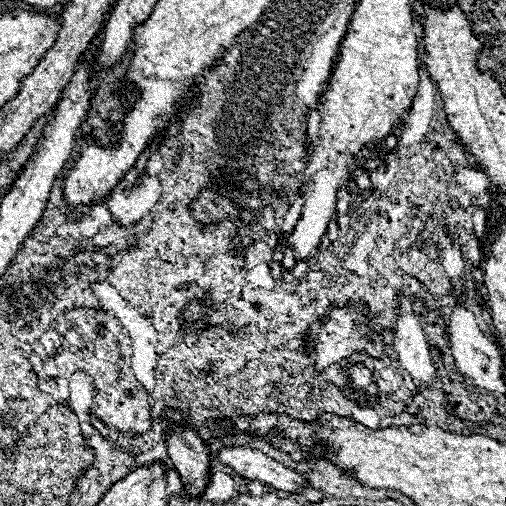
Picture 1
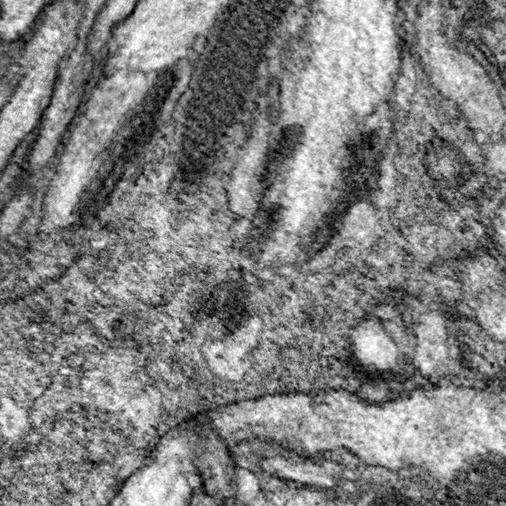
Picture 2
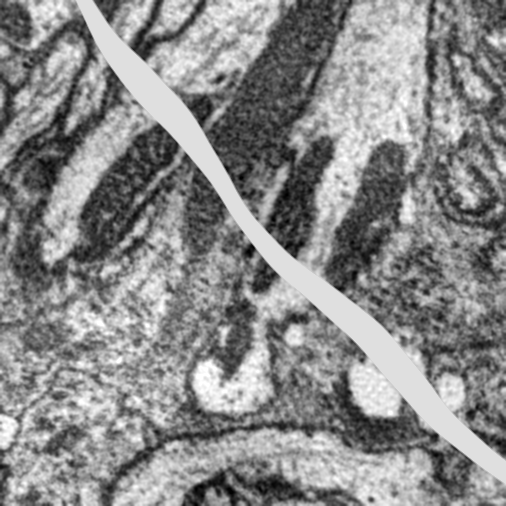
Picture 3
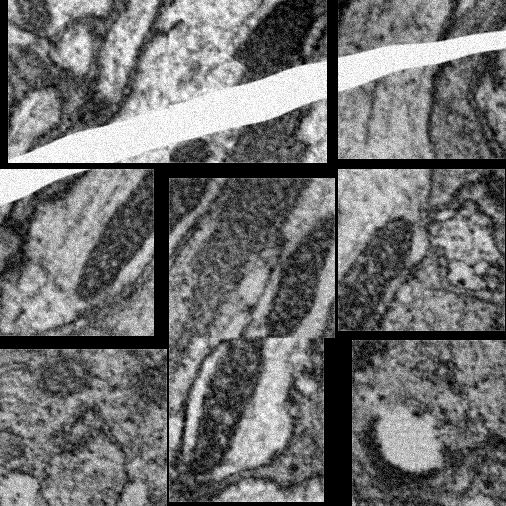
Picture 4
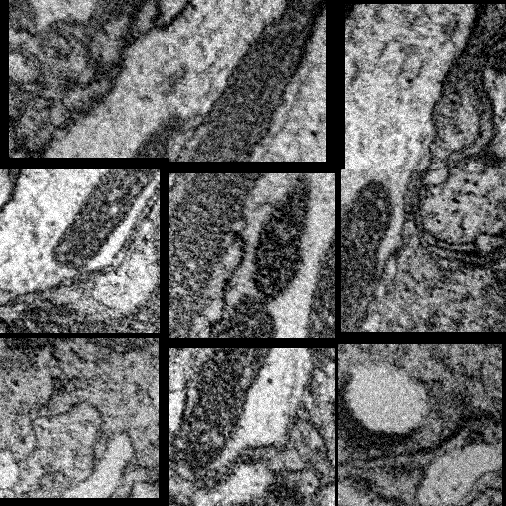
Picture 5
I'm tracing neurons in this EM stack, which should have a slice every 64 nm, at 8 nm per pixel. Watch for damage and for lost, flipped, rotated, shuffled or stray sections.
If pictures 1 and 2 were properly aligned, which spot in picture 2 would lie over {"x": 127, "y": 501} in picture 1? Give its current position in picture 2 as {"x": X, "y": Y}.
{"x": 145, "y": 497}

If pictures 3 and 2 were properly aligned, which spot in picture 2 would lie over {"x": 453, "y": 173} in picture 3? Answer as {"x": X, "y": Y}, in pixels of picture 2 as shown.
{"x": 434, "y": 152}

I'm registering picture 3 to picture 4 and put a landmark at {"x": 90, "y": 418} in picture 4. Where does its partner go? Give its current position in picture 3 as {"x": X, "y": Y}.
{"x": 73, "y": 369}

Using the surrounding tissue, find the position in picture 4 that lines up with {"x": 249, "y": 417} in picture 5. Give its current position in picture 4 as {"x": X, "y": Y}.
{"x": 245, "y": 445}

